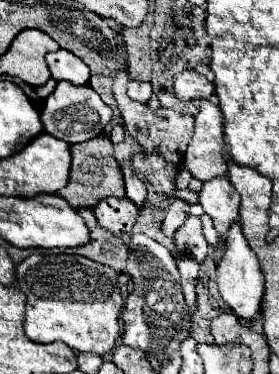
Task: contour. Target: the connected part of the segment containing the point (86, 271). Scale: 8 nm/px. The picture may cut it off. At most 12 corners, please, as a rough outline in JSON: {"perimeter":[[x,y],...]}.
{"perimeter":[[73,254],[17,266],[25,334],[103,356],[121,338],[113,268]]}

